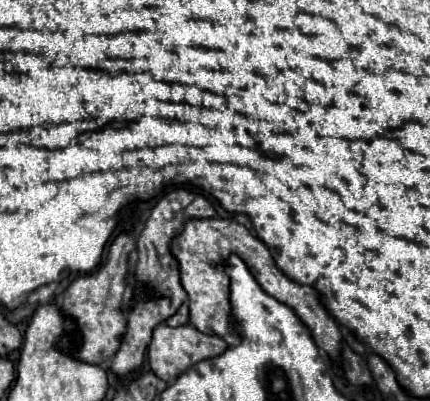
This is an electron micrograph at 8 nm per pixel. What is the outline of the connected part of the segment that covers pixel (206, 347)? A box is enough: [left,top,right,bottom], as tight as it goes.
[148,325,228,383]

